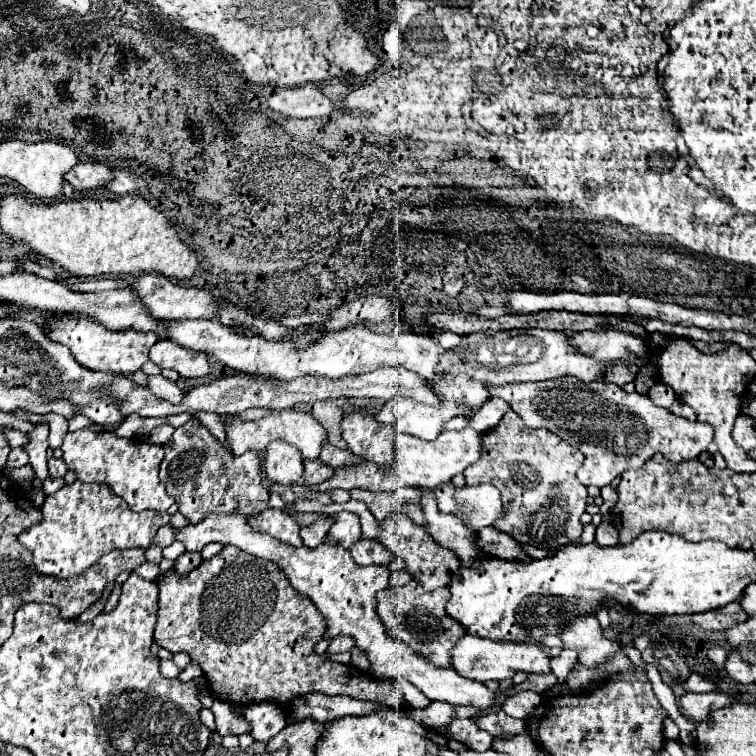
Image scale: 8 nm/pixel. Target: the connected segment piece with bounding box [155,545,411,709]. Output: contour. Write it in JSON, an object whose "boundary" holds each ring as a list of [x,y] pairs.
{"boundary":[[[225,545],[221,553],[203,561],[197,569],[187,575],[177,575],[173,569],[157,577],[159,585],[159,621],[155,629],[155,641],[169,651],[185,651],[195,663],[201,665],[209,681],[211,693],[223,701],[235,705],[249,705],[259,701],[287,703],[305,693],[327,693],[327,695],[349,695],[353,699],[379,699],[395,709],[411,709],[405,701],[401,689],[391,681],[373,679],[369,673],[359,671],[353,665],[341,665],[327,659],[327,655],[317,655],[315,645],[325,631],[325,621],[319,609],[299,595],[287,575],[279,571],[277,563],[267,559],[255,559],[253,555]]]}

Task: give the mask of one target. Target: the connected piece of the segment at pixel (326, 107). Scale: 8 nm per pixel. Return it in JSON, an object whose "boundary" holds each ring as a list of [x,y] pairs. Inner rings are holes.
{"boundary":[[[307,83],[301,87],[289,87],[267,101],[269,109],[279,111],[287,117],[327,117],[334,110],[333,103],[317,89],[317,85]]]}

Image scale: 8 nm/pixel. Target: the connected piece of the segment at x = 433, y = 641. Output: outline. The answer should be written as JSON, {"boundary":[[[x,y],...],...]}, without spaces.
{"boundary":[[[409,581],[397,589],[387,587],[377,593],[377,615],[385,623],[387,633],[413,647],[413,651],[429,657],[429,661],[439,667],[451,665],[449,651],[455,647],[459,637],[465,635],[465,629],[455,619],[445,615],[445,593],[449,593],[449,589],[425,591],[419,581]]]}

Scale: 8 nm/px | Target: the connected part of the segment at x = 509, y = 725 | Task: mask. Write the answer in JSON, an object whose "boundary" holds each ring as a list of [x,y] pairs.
{"boundary":[[[503,711],[499,713],[489,713],[479,719],[475,719],[479,727],[489,731],[493,737],[507,737],[507,735],[519,735],[527,733],[527,723],[523,719],[513,719],[507,717]]]}

